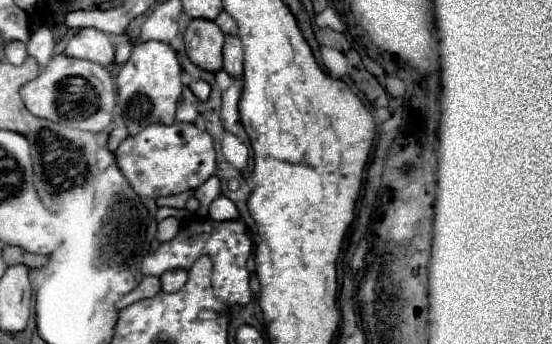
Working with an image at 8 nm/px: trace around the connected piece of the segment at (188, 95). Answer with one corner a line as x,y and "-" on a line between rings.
184,86
182,96
180,96
180,106
176,110
176,120
178,122
194,122
198,116
198,98
192,94
188,86

